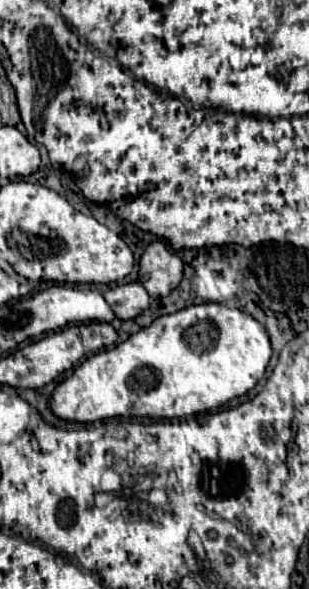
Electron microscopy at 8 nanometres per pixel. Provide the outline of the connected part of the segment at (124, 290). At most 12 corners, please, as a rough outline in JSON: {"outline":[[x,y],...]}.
{"outline":[[139,282],[103,292],[121,320],[149,308],[149,294]]}

